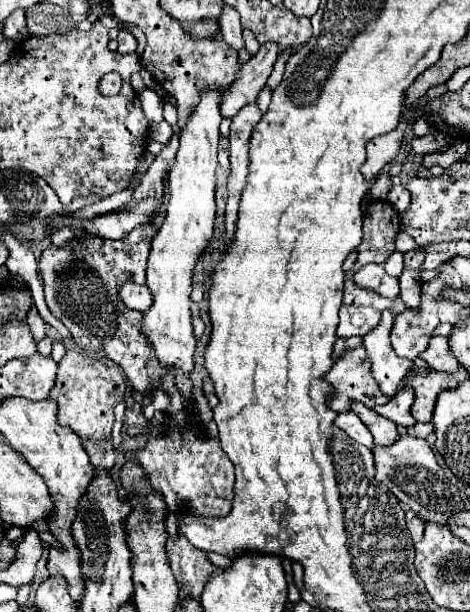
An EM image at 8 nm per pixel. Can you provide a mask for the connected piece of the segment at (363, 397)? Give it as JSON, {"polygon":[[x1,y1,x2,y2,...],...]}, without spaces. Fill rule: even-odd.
{"polygon":[[363,347,349,351,345,357,337,359,325,379,335,387,335,397,329,407,337,413,347,413,355,401,361,401,369,409,387,403,391,397,381,395,373,375,371,361]]}

